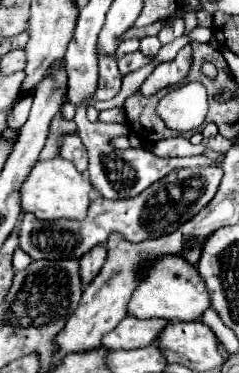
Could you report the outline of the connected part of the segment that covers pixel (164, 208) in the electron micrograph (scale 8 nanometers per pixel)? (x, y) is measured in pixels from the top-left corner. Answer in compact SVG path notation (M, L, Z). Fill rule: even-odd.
M207 167L193 171L173 171L165 179L147 187L141 195L133 199L111 201L97 197L91 201L87 217L83 221L57 219L57 221L39 221L35 215L23 213L19 225L19 247L31 259L77 259L91 251L95 245L103 245L111 233L123 235L131 243L141 243L145 239L155 239L167 233L177 231L183 223L193 219L217 193L221 183L223 169Z

